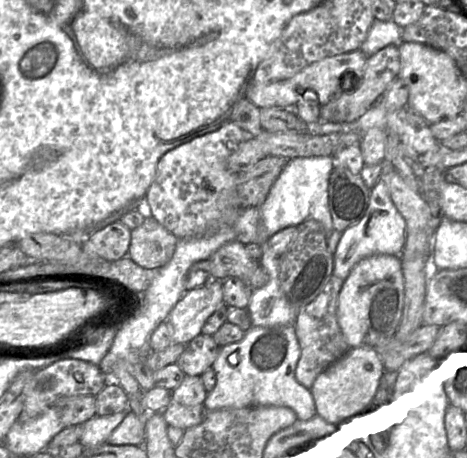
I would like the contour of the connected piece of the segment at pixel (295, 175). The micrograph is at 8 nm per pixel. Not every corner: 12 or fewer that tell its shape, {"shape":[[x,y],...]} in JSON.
{"shape":[[331,156],[291,159],[259,208],[262,237],[313,219],[334,231]]}

